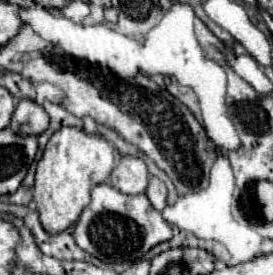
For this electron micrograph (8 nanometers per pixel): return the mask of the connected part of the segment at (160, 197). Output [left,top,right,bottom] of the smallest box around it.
[146,177,168,211]

